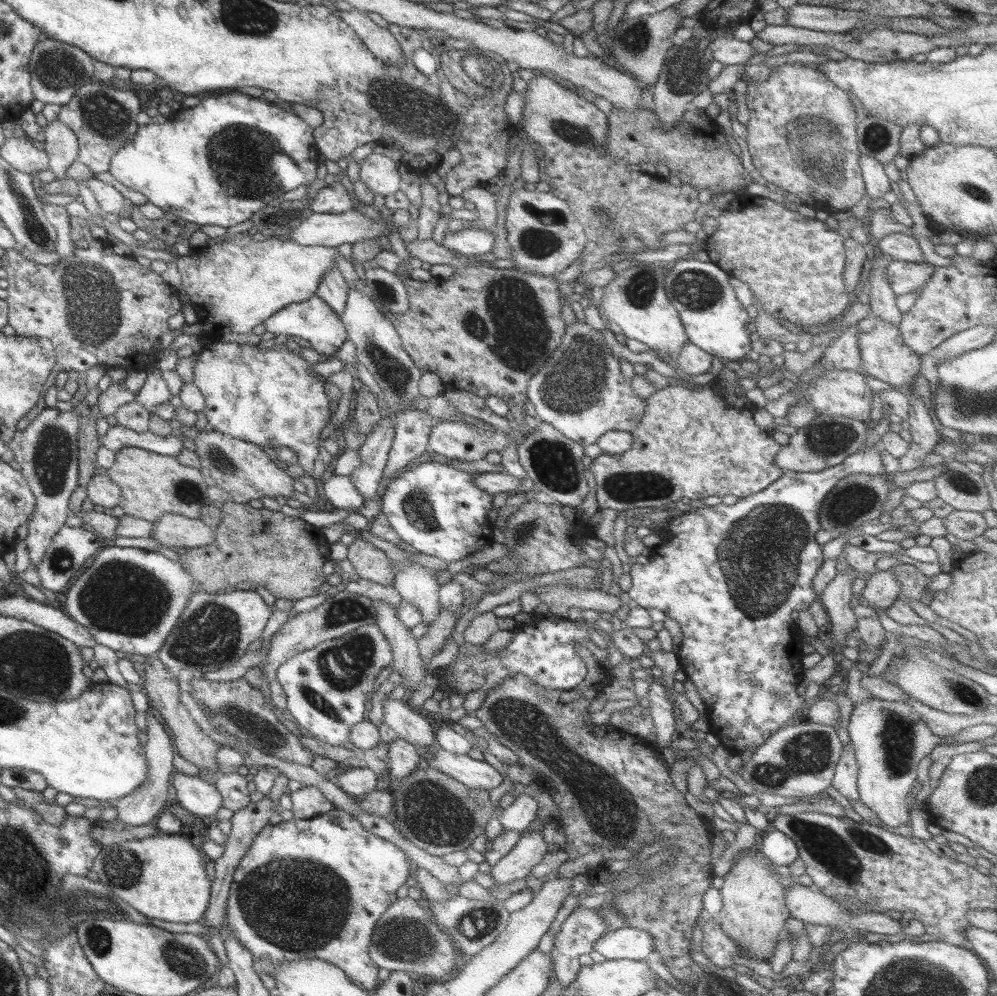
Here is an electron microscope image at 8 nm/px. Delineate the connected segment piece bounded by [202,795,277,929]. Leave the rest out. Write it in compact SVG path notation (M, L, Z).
M266 795L266 797L258 800L258 802L250 801L248 806L236 811L231 817L232 832L230 832L230 835L223 844L224 853L214 861L216 872L213 874L214 880L211 881L211 895L204 919L202 920L202 924L206 928L207 926L212 926L212 928L219 929L223 925L223 922L225 922L227 900L231 884L233 883L233 874L239 864L239 860L246 854L252 842L255 841L255 837L268 824L270 816L277 814L274 812L273 806L274 804Z

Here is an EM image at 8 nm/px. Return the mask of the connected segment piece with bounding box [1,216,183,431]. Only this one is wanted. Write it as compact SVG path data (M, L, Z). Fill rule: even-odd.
M74 216L70 217L70 232L71 237L74 242L78 242L78 240L86 240L88 243L88 247L84 249L80 249L78 247L75 247L75 251L66 258L60 257L60 261L57 264L53 265L41 265L37 264L34 261L28 261L21 255L15 255L14 252L4 253L4 256L2 256L1 260L3 262L2 268L6 270L7 272L7 278L8 281L8 297L5 300L8 305L8 314L7 314L7 324L8 326L12 326L14 330L16 331L16 335L18 336L28 336L28 337L42 337L42 338L48 338L48 340L51 340L51 343L54 346L54 350L56 352L56 364L52 367L52 373L49 374L49 377L46 379L46 382L43 384L43 387L41 388L41 395L40 400L36 403L35 407L32 407L20 420L20 422L17 423L17 430L21 431L24 430L24 425L27 423L31 423L45 408L46 405L44 403L44 396L46 395L46 392L52 384L55 384L55 377L59 372L62 372L65 370L66 372L70 370L74 370L74 372L79 372L82 375L93 366L105 366L106 368L130 368L132 370L151 370L153 368L158 360L158 350L155 350L155 348L159 345L159 340L162 334L164 332L169 332L168 327L168 318L170 316L174 316L178 312L178 310L181 310L181 307L183 305L182 301L179 298L179 291L175 287L171 287L168 283L162 279L161 274L156 274L152 269L144 267L136 261L135 258L132 256L120 256L116 255L114 251L112 251L112 243L108 240L102 241L100 239L94 238L92 236L92 233L90 233L90 228L88 223L80 218L75 218Z

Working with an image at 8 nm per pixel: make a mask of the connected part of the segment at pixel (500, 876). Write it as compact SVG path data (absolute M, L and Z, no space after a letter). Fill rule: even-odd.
M546 815L544 817L545 820L542 820L542 825L538 830L532 830L530 834L521 836L512 850L492 865L490 874L498 885L508 884L528 876L532 868L544 858L548 849L546 849L547 844L542 836L542 830L543 824L550 820L550 817Z

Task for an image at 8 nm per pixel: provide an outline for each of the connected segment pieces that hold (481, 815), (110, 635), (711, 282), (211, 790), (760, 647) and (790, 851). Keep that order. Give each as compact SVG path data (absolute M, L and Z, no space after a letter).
M422 765L394 781L390 793L394 797L391 821L402 836L428 854L439 857L469 848L484 833L488 820L499 814L490 801L489 791L470 789L430 766Z
M106 543L104 544L102 552L94 558L92 566L86 568L86 572L70 586L70 590L66 592L66 598L64 598L64 605L60 607L74 622L79 623L80 626L84 626L97 644L107 646L108 648L112 648L112 650L117 650L121 656L124 654L140 654L140 656L154 657L164 644L164 640L168 638L168 634L172 632L172 628L175 628L181 614L188 606L190 596L193 596L195 592L192 576L188 575L188 572L186 572L185 568L182 568L182 564L179 562L169 560L160 554L156 554L155 551L149 552L148 550L142 550L140 548L118 548L118 546L114 546L113 543Z
M679 259L675 266L668 267L664 286L684 323L688 341L722 360L728 358L740 362L747 358L755 334L748 326L748 312L736 298L728 273L712 261Z
M173 773L171 786L174 800L184 810L207 821L223 806L222 795L216 787L199 776Z
M875 444L865 450L860 449L853 455L847 456L840 464L825 468L820 472L783 471L783 475L772 484L769 484L764 490L752 496L744 497L734 505L720 503L715 506L690 510L690 512L684 513L675 519L671 518L669 519L669 527L663 532L664 539L661 544L654 547L650 552L648 565L636 564L629 572L632 579L632 587L623 596L631 604L641 608L660 610L666 617L675 620L680 625L684 636L680 650L677 652L681 662L681 670L685 672L687 680L694 684L696 691L706 706L706 712L709 714L709 721L711 722L711 733L718 737L721 744L731 754L740 754L746 748L756 750L771 734L774 734L779 728L790 724L792 716L800 716L799 719L801 720L810 705L810 703L804 702L804 698L798 694L798 685L804 680L804 668L801 664L803 652L801 650L800 630L794 618L792 618L792 612L804 611L818 599L812 584L820 566L824 562L822 547L815 545L816 533L821 529L819 525L819 510L826 495L833 490L839 480L849 474L886 476L888 473L884 469L884 465L882 465L881 446Z
M773 828L758 838L757 850L776 866L788 866L799 857L798 848L791 838Z

